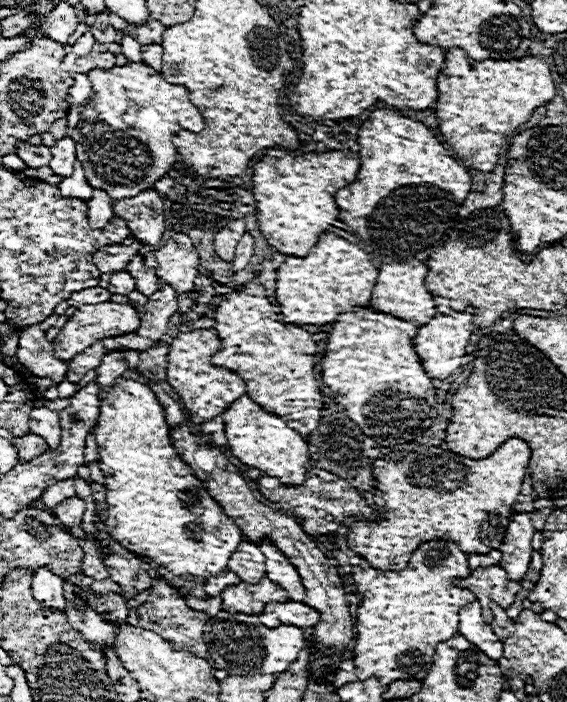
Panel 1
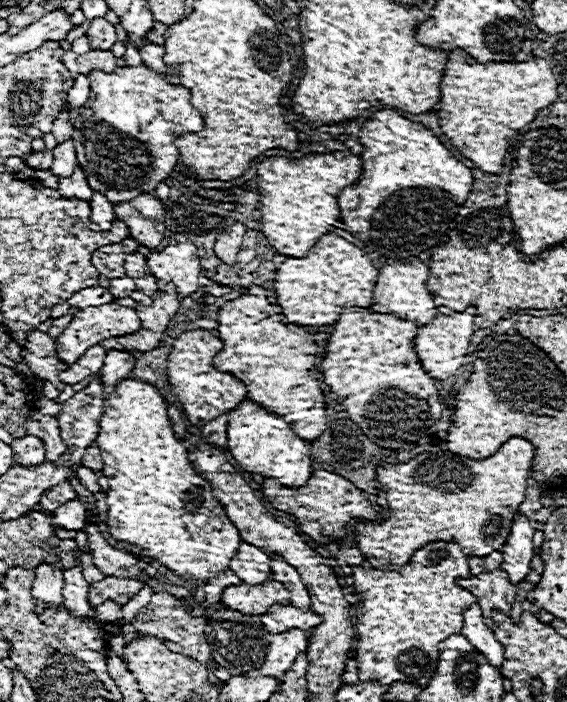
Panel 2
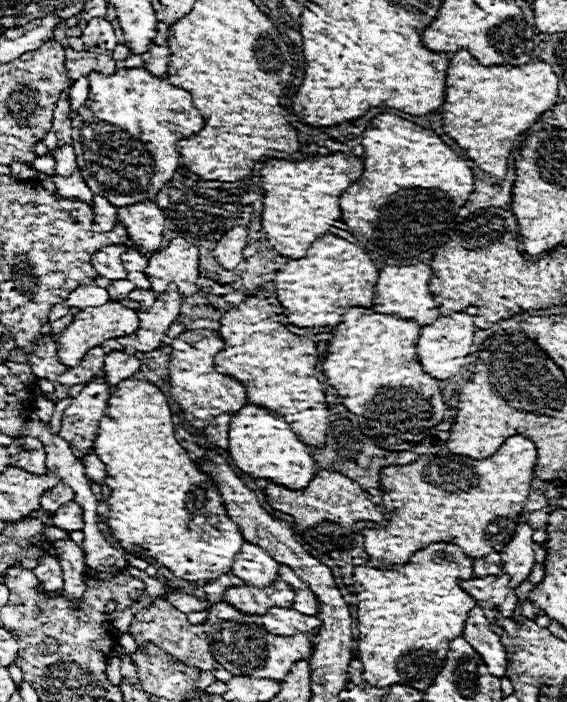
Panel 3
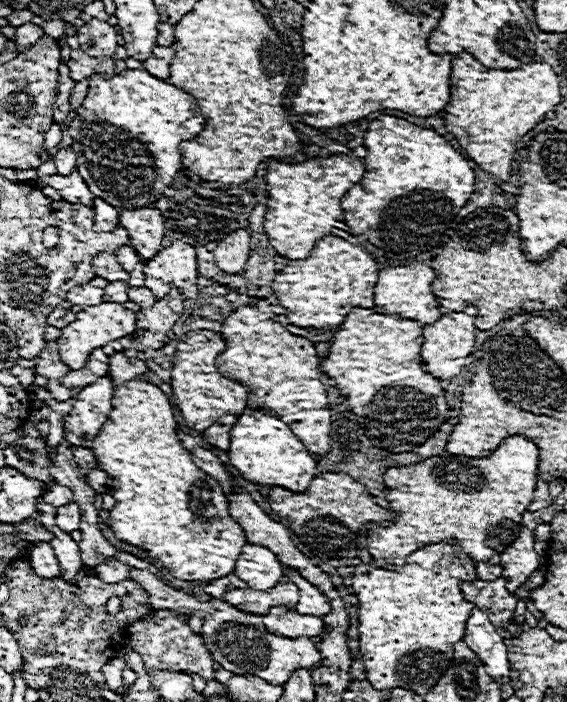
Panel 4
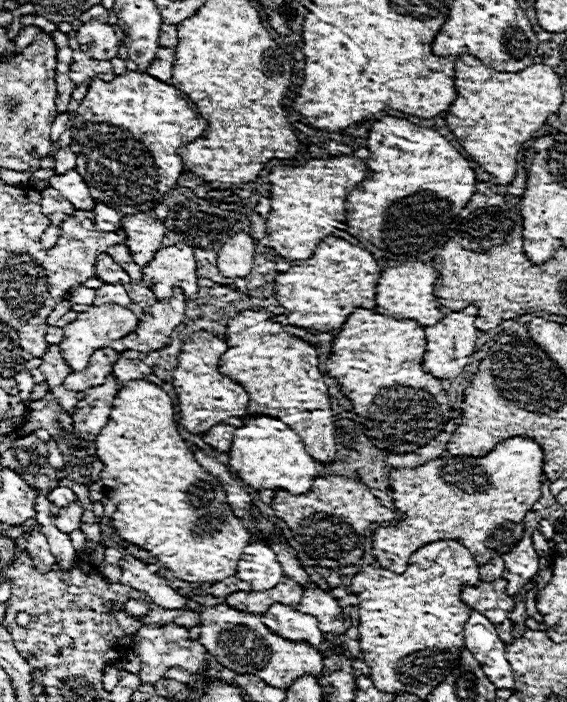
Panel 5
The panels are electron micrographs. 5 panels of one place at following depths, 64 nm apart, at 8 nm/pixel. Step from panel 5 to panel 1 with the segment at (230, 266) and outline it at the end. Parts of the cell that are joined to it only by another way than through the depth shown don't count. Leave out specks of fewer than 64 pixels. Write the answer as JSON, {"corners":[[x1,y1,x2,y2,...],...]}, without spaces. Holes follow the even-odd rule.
{"corners":[[232,220,228,222,228,226,224,226,220,232,216,232,214,236,214,250,216,254,226,260,226,262,232,262,234,258,234,250,236,250,236,244,240,240,240,236,246,232,246,224,244,220]]}

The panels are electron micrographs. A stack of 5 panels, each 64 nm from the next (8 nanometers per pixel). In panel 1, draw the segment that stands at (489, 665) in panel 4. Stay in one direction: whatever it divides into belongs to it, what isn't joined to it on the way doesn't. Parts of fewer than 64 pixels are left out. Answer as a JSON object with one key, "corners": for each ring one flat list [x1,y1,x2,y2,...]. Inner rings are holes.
{"corners":[[478,600,460,610,460,634,466,640,472,640,472,644,476,644,492,660,498,660,504,652,500,638,492,632,492,626,484,622]]}

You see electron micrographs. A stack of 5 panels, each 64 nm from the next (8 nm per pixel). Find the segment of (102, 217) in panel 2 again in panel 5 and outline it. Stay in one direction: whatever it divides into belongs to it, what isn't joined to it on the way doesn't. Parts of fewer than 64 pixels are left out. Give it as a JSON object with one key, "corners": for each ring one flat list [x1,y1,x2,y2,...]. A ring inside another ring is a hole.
{"corners":[[96,200,96,206,94,206,94,224,96,228,100,228,100,232,116,232,120,228,120,220,122,220,122,214,116,212,114,208,108,208,106,204,102,204,100,200]]}

